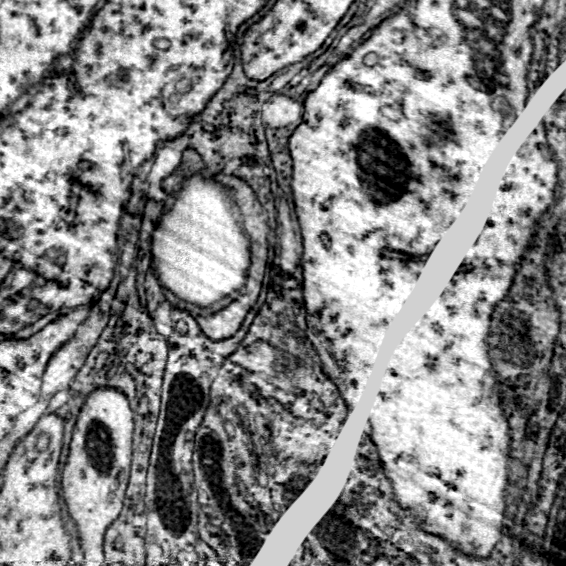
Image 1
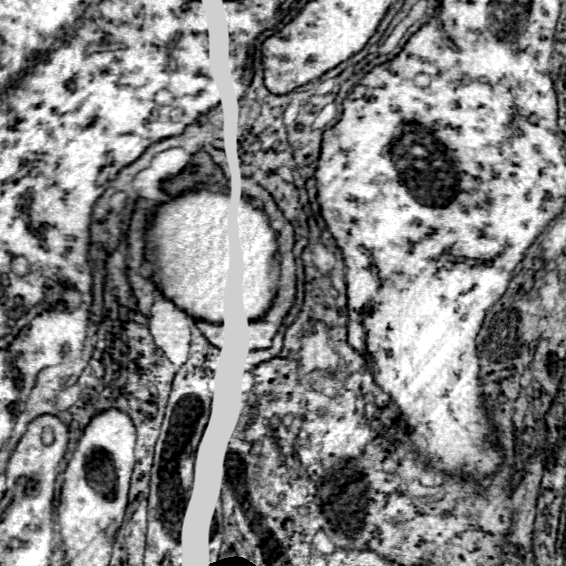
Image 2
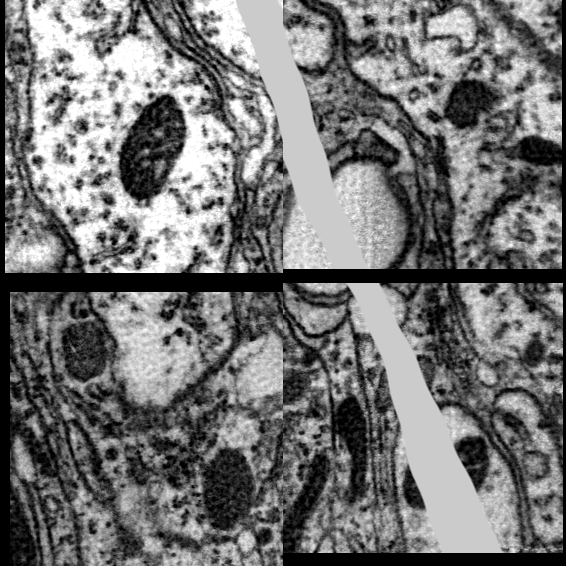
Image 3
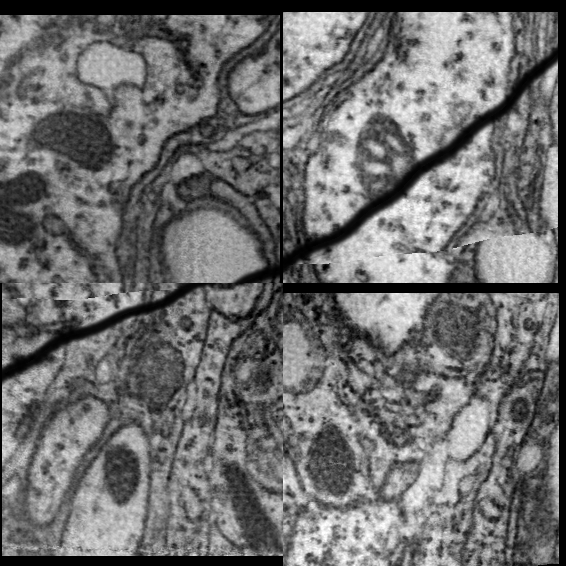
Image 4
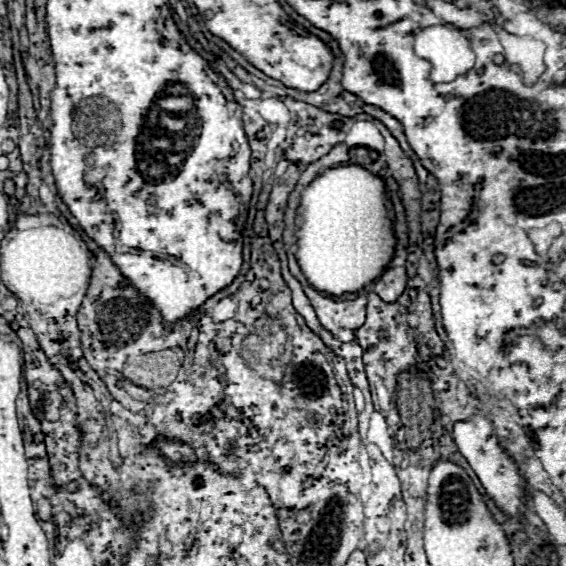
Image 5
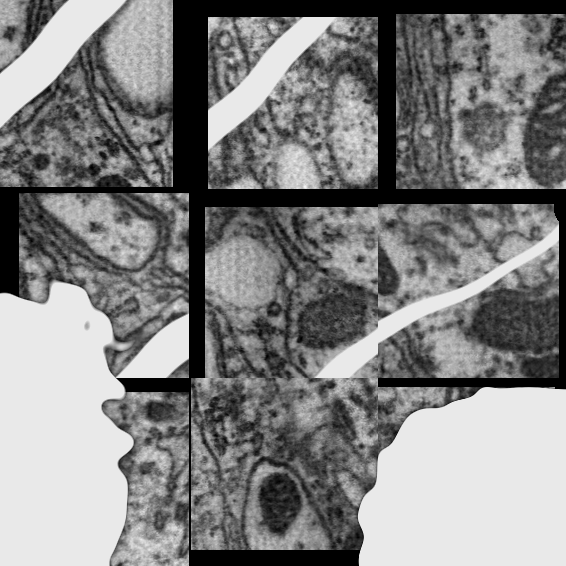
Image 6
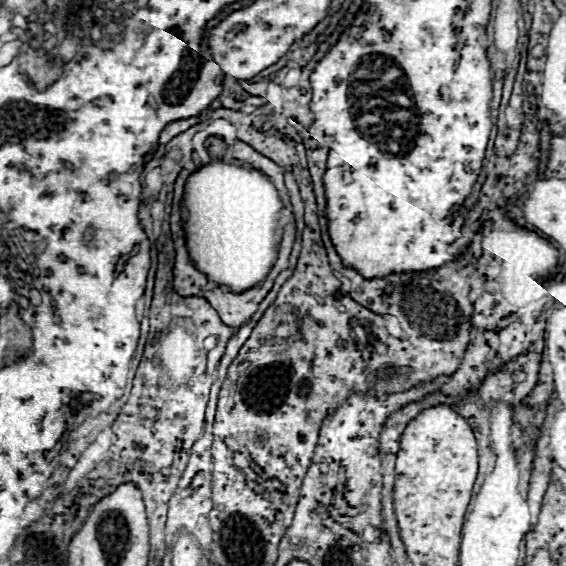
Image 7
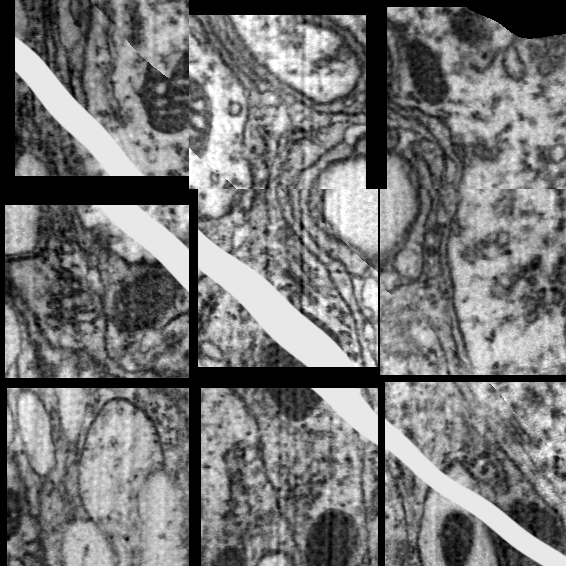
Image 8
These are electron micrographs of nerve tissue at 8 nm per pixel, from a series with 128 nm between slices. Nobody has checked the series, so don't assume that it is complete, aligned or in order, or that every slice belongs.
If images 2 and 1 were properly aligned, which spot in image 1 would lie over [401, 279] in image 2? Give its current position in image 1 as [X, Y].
[360, 269]

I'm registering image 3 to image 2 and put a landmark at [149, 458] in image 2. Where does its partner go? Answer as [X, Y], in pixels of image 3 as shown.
[378, 451]

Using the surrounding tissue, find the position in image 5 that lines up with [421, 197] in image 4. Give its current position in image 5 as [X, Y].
[114, 200]

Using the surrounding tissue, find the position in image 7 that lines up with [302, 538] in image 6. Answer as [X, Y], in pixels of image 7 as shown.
[94, 554]

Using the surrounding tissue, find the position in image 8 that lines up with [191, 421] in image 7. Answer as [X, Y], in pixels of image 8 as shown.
[390, 397]

